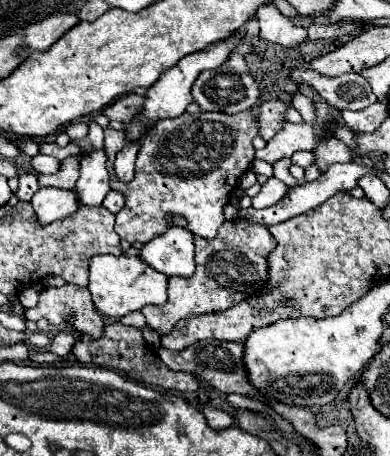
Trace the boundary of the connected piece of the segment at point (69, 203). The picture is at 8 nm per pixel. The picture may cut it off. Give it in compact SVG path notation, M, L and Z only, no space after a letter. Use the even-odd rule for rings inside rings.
M40 187L32 197L32 207L38 215L38 221L42 225L48 225L56 219L70 217L78 205L76 205L76 191L68 189L52 189L52 187Z

